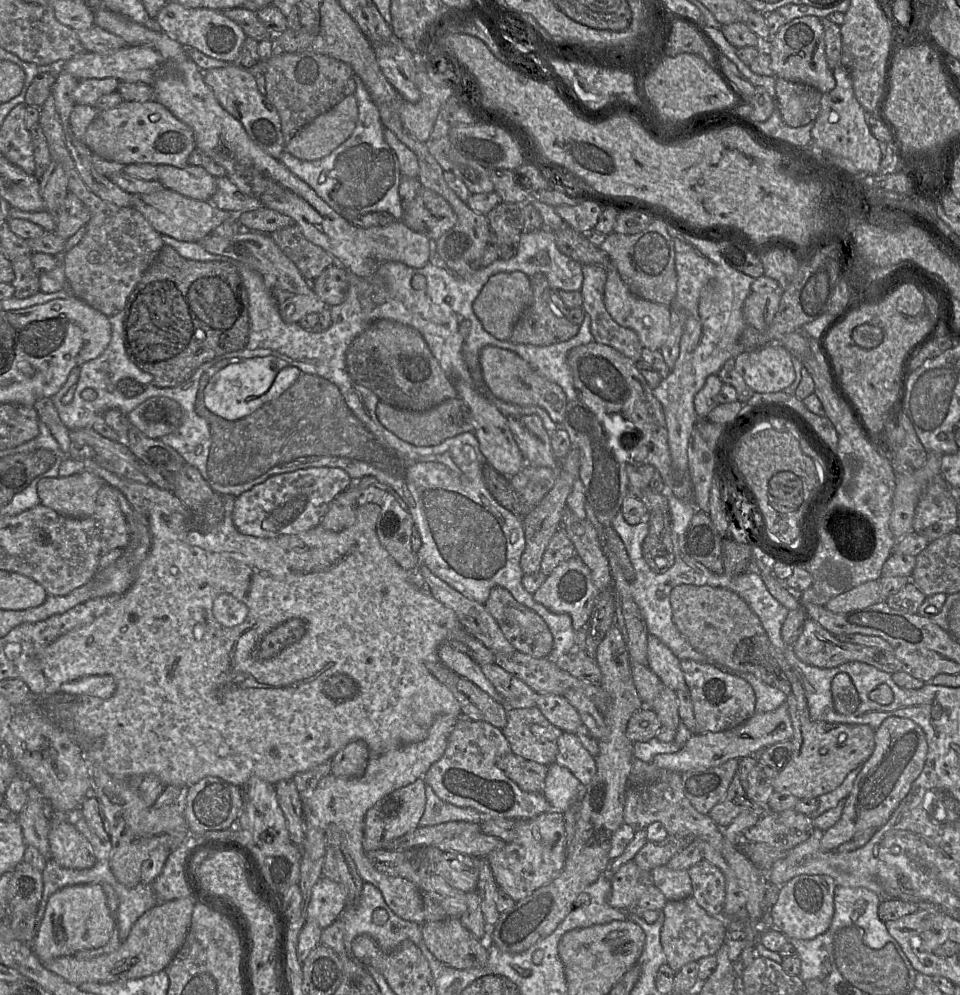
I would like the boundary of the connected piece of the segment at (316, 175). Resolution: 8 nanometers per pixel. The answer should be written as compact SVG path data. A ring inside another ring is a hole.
M356 74L354 80L358 120L350 137L319 160L300 160L286 150L282 152L279 160L351 223L370 212L389 212L395 220L401 220L403 205L399 196L399 186L403 176L398 157L384 139L384 126L368 90Z

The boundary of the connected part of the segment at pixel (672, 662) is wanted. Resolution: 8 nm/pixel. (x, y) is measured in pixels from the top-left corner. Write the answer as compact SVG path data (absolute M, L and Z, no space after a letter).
M648 635L647 638L647 659L649 668L665 687L674 691L687 687L680 660L653 635Z

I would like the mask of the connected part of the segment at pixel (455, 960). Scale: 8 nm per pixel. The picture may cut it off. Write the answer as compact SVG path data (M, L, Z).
M459 918L421 924L423 940L442 963L455 969L482 968L488 961L483 942L466 929Z

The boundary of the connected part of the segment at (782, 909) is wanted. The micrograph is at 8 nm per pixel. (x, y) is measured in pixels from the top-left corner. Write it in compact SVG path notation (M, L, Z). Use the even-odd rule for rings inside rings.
M799 875L785 883L771 908L773 926L787 938L811 940L825 933L834 915L836 883L826 875Z

